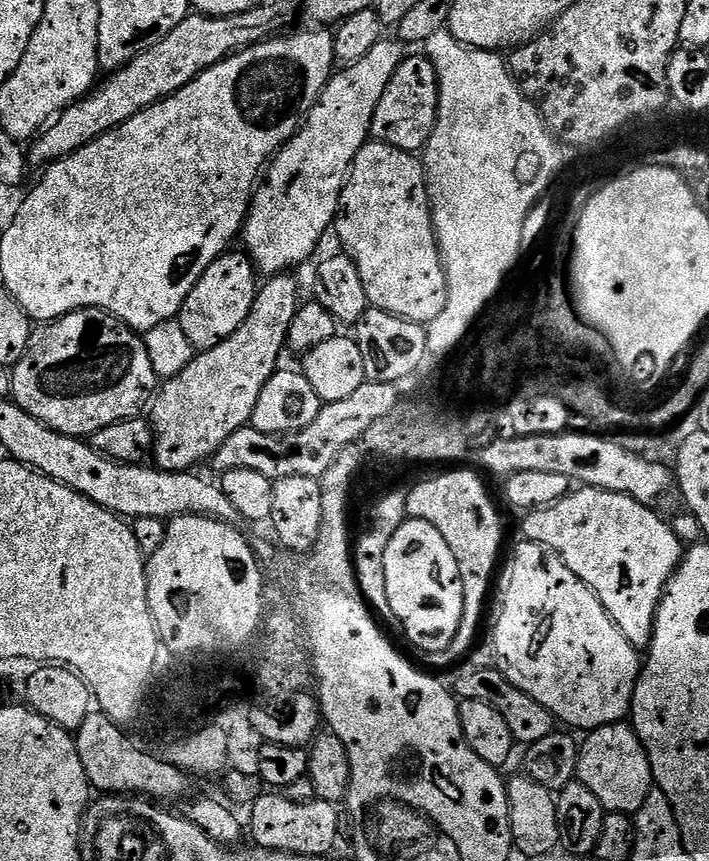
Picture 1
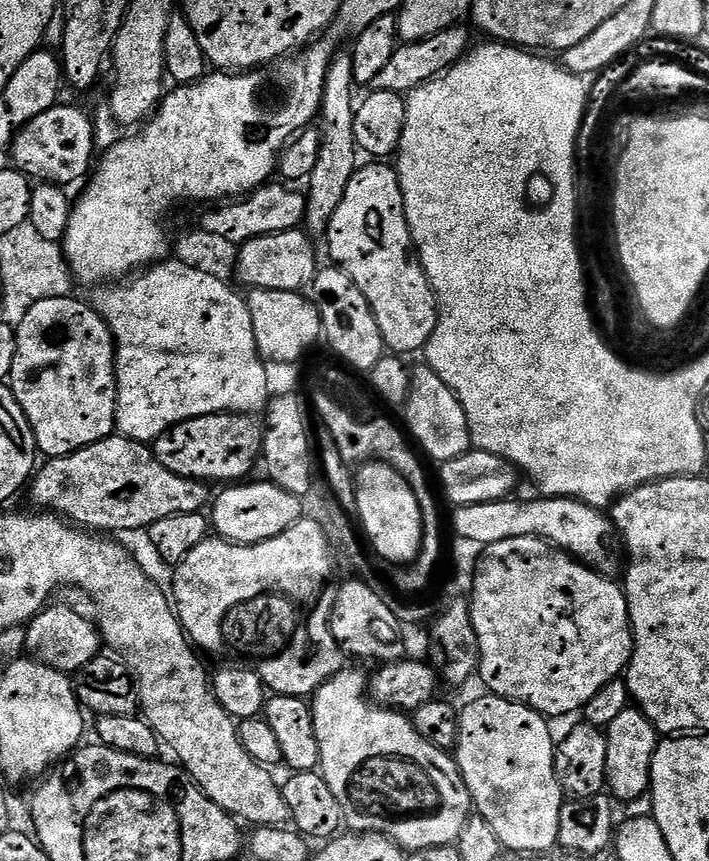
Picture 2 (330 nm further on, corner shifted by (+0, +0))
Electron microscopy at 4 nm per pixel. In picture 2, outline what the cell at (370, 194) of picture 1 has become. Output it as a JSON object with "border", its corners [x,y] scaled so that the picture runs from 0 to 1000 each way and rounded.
{"border":[[[519,189],[525,190],[515,195],[513,192],[504,194],[499,207],[494,207],[494,216],[488,216],[482,239],[471,244],[471,253],[464,258],[460,271],[463,293],[468,296],[467,305],[494,318],[494,323],[499,323],[499,332],[505,332],[505,337],[516,341],[516,351],[522,351],[522,360],[528,360],[533,383],[539,383],[543,405],[553,411],[591,410],[604,401],[621,368],[615,344],[601,323],[598,310],[584,296],[581,273],[570,247],[564,203],[551,189]]]}

